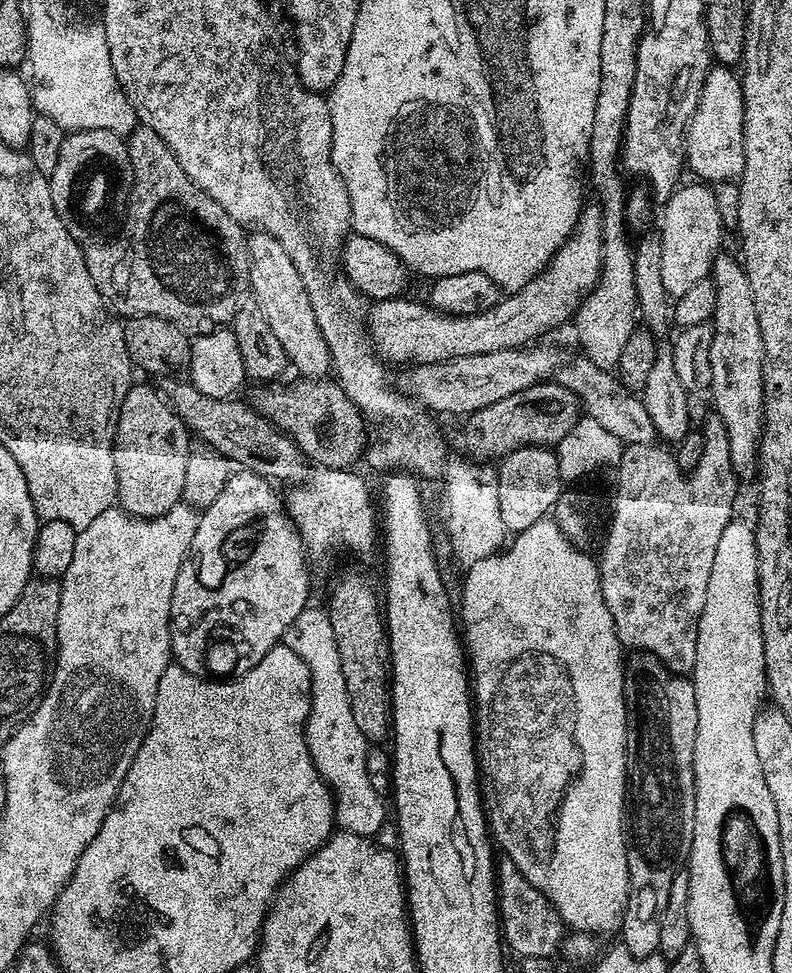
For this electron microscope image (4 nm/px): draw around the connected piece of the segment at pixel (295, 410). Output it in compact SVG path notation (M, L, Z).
M295 378L289 384L285 382L268 382L256 386L250 398L250 404L256 411L262 413L274 427L285 432L293 442L304 451L313 465L321 468L351 469L355 460L359 461L364 455L366 435L364 424L366 417L357 404L345 394L339 383L332 378Z

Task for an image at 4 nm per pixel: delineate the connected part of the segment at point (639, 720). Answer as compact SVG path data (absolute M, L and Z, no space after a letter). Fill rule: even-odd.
M633 651L624 665L624 701L628 711L626 734L626 839L628 841L628 901L624 923L618 933L630 954L636 957L658 952L658 926L670 898L670 882L684 867L694 842L696 779L694 742L698 738L698 702L687 675L672 672L656 656Z

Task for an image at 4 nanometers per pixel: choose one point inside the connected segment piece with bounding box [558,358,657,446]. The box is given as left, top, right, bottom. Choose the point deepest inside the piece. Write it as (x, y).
(603, 397)

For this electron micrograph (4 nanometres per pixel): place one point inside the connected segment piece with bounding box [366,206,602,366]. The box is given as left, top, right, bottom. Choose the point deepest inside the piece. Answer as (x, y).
(402, 331)

